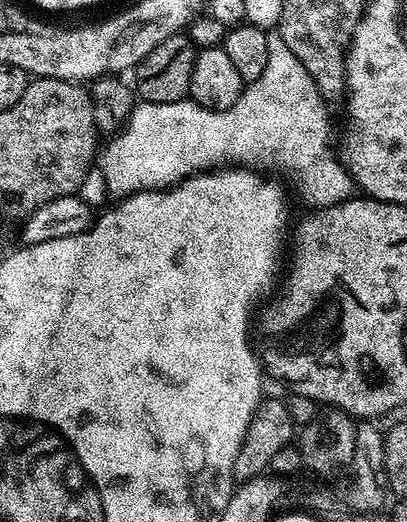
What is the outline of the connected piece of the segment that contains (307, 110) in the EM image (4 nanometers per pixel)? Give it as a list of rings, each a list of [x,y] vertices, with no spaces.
[[[268,33],[269,40],[269,60],[265,64],[265,72],[261,72],[261,76],[257,76],[257,80],[246,83],[243,88],[243,95],[237,100],[237,104],[233,104],[233,108],[228,110],[210,110],[204,106],[190,100],[182,100],[173,103],[153,103],[140,101],[135,109],[131,112],[131,117],[127,119],[127,125],[110,139],[111,142],[107,147],[101,150],[101,169],[105,176],[105,184],[107,185],[108,195],[112,199],[122,200],[132,198],[135,194],[140,194],[146,190],[165,190],[187,178],[193,178],[196,174],[204,172],[216,172],[224,168],[254,168],[259,172],[268,172],[272,170],[275,174],[280,174],[283,178],[295,182],[295,194],[304,202],[305,205],[311,206],[307,208],[322,208],[325,206],[335,206],[338,202],[345,202],[353,194],[353,183],[351,173],[343,166],[342,161],[337,157],[336,151],[331,150],[331,122],[327,119],[327,106],[322,94],[320,94],[317,84],[313,80],[313,76],[309,76],[309,72],[305,72],[305,64],[301,64],[301,60],[297,60],[297,56],[293,56],[293,52],[289,52],[289,44],[285,44],[285,40],[279,33]]]

